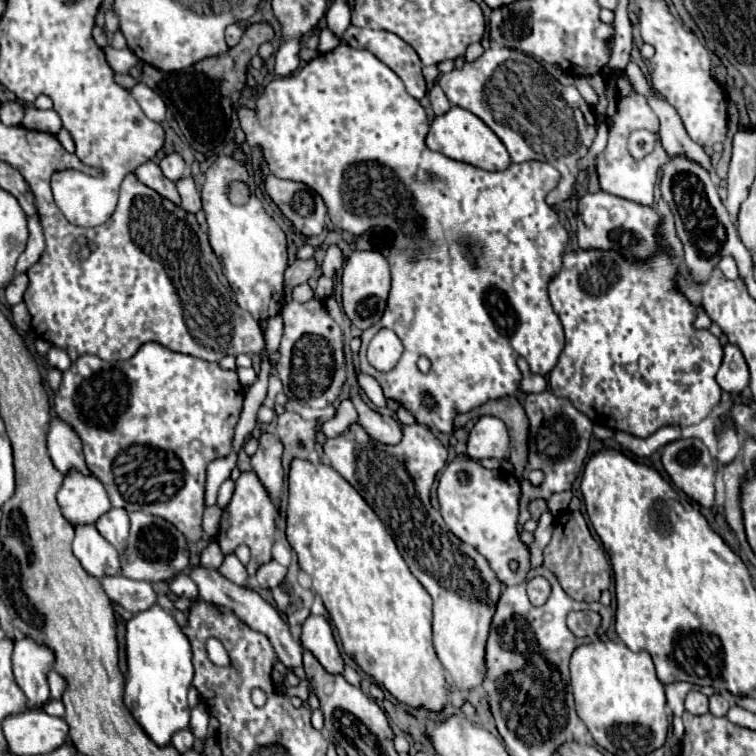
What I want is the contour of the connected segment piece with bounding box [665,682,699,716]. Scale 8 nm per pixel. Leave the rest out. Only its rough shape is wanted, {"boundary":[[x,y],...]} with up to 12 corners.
{"boundary":[[689,682],[665,686],[667,706],[675,716],[683,714],[683,700],[689,690],[699,688]]}

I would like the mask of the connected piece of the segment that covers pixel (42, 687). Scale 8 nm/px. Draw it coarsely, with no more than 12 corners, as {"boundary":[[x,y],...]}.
{"boundary":[[15,642],[13,674],[29,708],[49,702],[53,652]]}

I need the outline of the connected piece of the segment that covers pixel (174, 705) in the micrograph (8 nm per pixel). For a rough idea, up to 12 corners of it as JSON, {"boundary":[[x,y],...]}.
{"boundary":[[159,604],[125,622],[125,706],[157,746],[189,726],[191,644]]}

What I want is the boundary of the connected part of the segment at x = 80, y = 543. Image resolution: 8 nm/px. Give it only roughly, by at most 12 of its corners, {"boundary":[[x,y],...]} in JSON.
{"boundary":[[77,526],[73,554],[87,574],[121,576],[117,550],[95,526]]}

